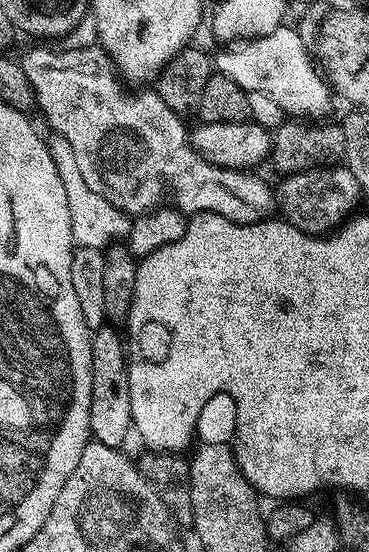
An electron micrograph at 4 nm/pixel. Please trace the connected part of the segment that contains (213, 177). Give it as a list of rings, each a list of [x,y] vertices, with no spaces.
[[[69,46],[64,52],[54,52],[51,48],[35,48],[32,52],[24,54],[21,58],[21,65],[25,78],[29,78],[29,86],[35,91],[37,112],[40,112],[47,119],[48,126],[52,128],[50,131],[54,135],[65,138],[65,142],[69,142],[69,147],[73,150],[73,158],[77,162],[77,167],[81,169],[81,178],[85,178],[89,190],[101,194],[101,198],[105,198],[110,204],[117,206],[117,210],[126,213],[128,217],[134,218],[142,215],[143,212],[151,212],[155,208],[166,206],[175,208],[184,214],[208,212],[209,214],[217,214],[221,218],[229,218],[234,224],[255,224],[258,220],[268,219],[276,211],[277,205],[272,185],[267,185],[261,177],[255,176],[259,174],[251,170],[213,166],[205,158],[201,158],[201,154],[197,154],[197,150],[191,144],[191,133],[188,125],[183,125],[186,124],[184,117],[178,116],[173,110],[169,110],[169,106],[165,106],[165,102],[161,102],[158,91],[139,92],[143,90],[131,90],[135,92],[123,92],[122,86],[124,87],[124,85],[121,83],[121,77],[102,48],[98,46],[89,48]]]

